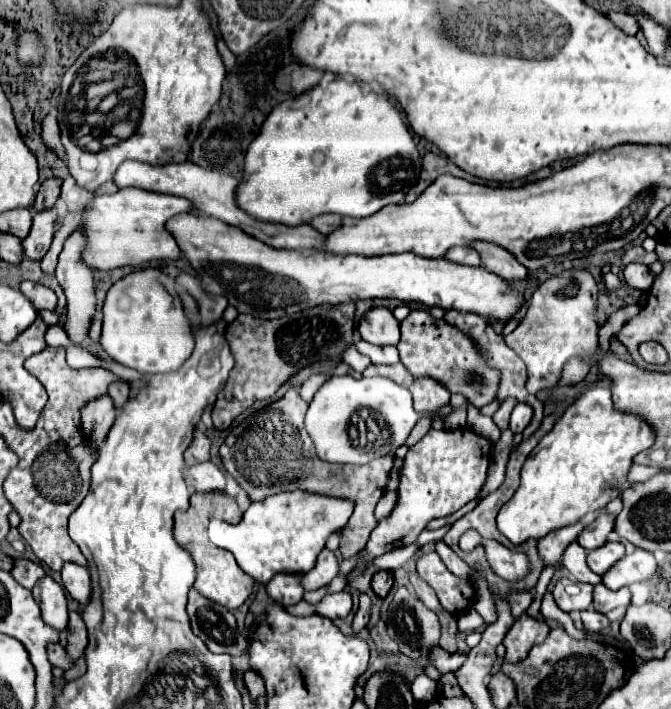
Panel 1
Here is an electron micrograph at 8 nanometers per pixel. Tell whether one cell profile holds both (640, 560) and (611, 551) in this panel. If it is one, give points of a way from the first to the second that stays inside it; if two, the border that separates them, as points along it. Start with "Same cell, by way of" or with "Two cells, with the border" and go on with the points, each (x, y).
Two cells, with the border (601, 575), (608, 572), (614, 564), (618, 563), (618, 560), (622, 560), (626, 555)

